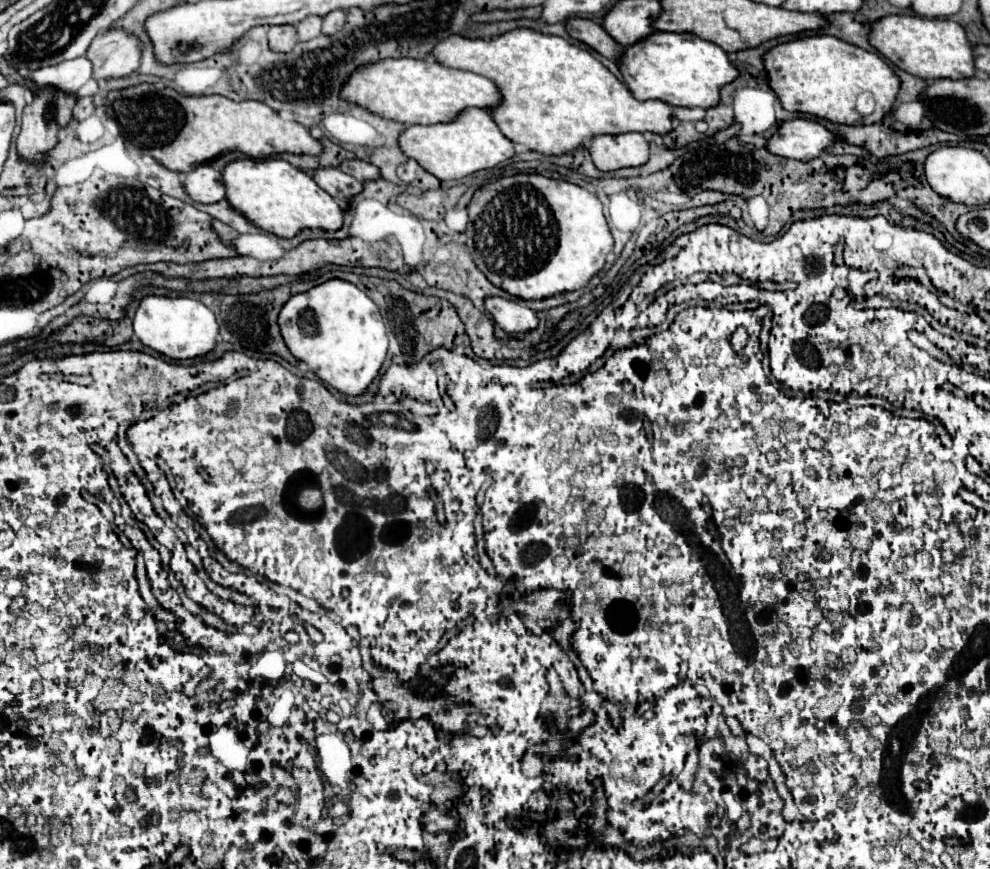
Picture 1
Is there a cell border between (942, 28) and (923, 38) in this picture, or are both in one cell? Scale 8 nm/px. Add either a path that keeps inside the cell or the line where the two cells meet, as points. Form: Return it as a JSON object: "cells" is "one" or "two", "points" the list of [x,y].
{"cells":"one","points":[[931,30]]}

